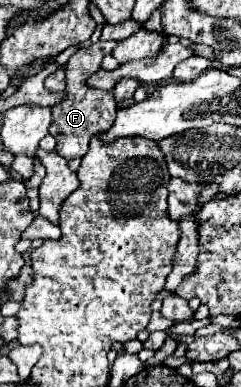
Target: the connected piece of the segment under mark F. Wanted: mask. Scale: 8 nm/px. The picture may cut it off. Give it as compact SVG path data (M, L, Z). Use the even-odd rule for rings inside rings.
M97 41L89 47L81 47L77 53L73 53L69 57L69 61L65 63L65 75L67 75L67 89L65 89L65 99L57 105L51 107L53 113L53 121L49 127L49 133L57 139L57 147L55 151L59 155L63 155L65 159L75 159L75 157L83 157L87 153L89 147L89 139L99 133L105 131L107 127L111 127L111 123L115 121L115 111L117 111L117 103L113 99L111 91L101 91L101 89L93 89L87 85L87 79L97 73L101 69L101 59L105 55L109 55L113 51L117 43L115 41Z

